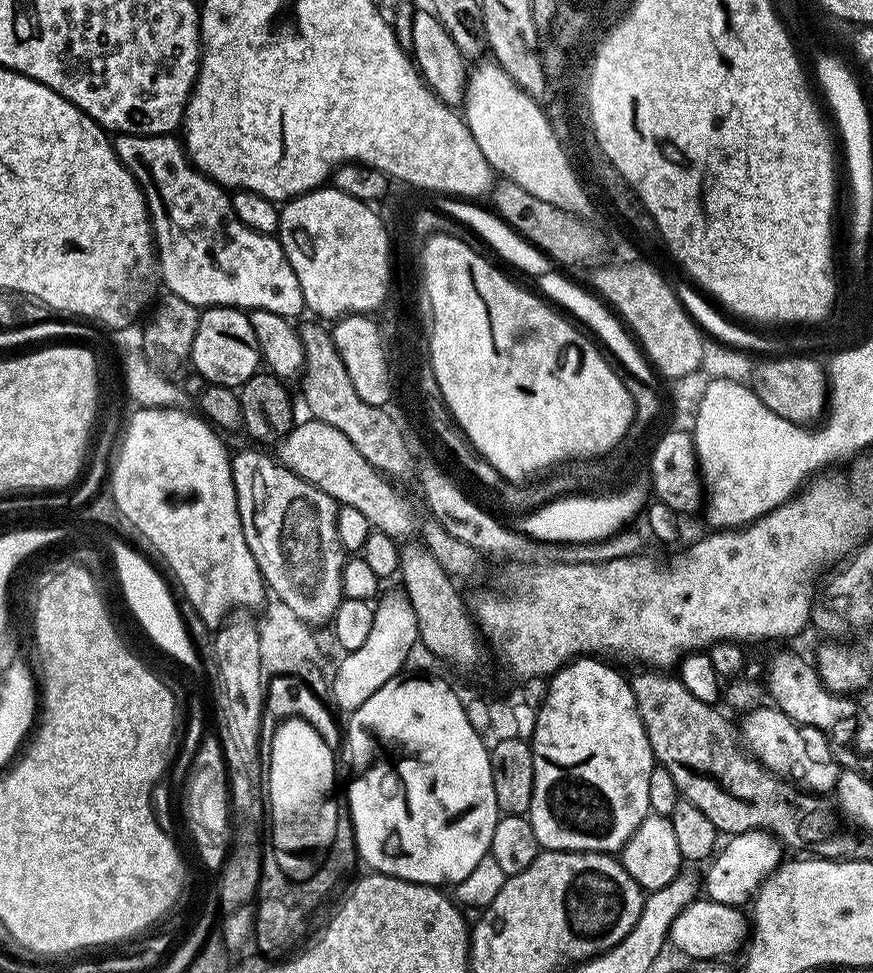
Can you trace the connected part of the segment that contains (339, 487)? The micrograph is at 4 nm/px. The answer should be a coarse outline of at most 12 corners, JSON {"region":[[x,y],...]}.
{"region":[[315,418],[277,441],[284,468],[403,540],[415,506]]}

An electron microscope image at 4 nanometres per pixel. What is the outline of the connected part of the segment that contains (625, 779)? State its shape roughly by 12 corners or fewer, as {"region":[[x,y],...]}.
{"region":[[600,658],[547,681],[530,735],[541,849],[616,854],[652,747]]}

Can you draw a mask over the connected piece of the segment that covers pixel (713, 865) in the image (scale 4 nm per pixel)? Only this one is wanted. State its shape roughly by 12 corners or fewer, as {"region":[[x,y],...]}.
{"region":[[737,832],[707,865],[706,896],[740,908],[780,867],[770,832]]}

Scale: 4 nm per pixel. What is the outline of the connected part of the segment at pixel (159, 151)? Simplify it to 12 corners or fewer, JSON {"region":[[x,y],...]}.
{"region":[[120,134],[163,287],[296,318],[279,239],[171,135]]}

